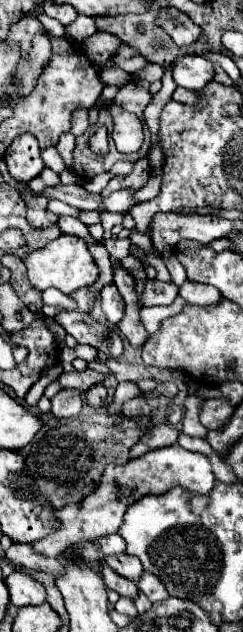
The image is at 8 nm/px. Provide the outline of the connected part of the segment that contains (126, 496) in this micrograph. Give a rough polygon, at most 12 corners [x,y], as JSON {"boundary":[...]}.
{"boundary":[[175,446],[109,464],[101,486],[33,542],[57,556],[117,532],[147,494],[213,488],[209,458]]}

